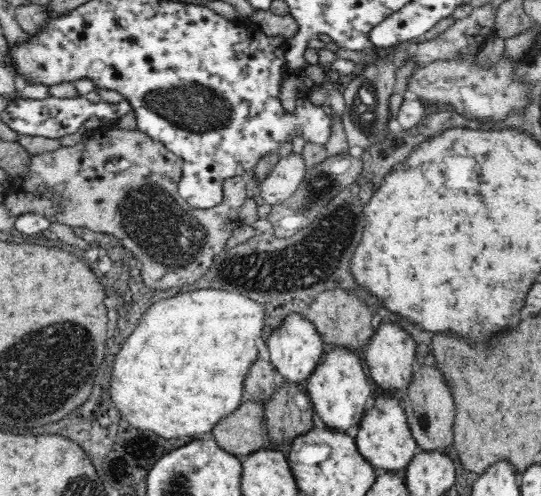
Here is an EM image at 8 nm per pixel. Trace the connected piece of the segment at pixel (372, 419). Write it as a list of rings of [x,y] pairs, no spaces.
[[[375,389],[371,394],[374,406],[365,411],[359,421],[356,446],[359,453],[380,473],[392,471],[393,473],[405,473],[411,459],[420,451],[413,434],[406,422],[406,413],[400,407],[401,396],[392,393],[383,393],[382,389]]]

